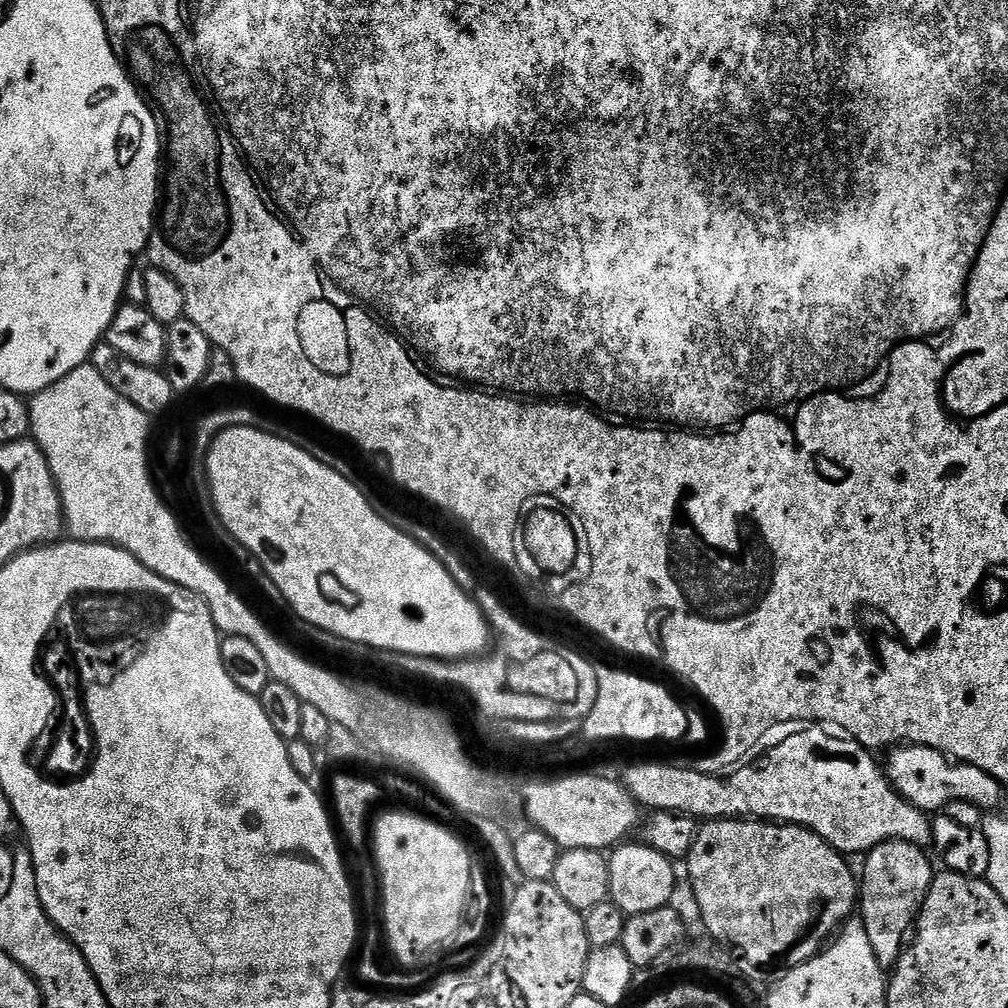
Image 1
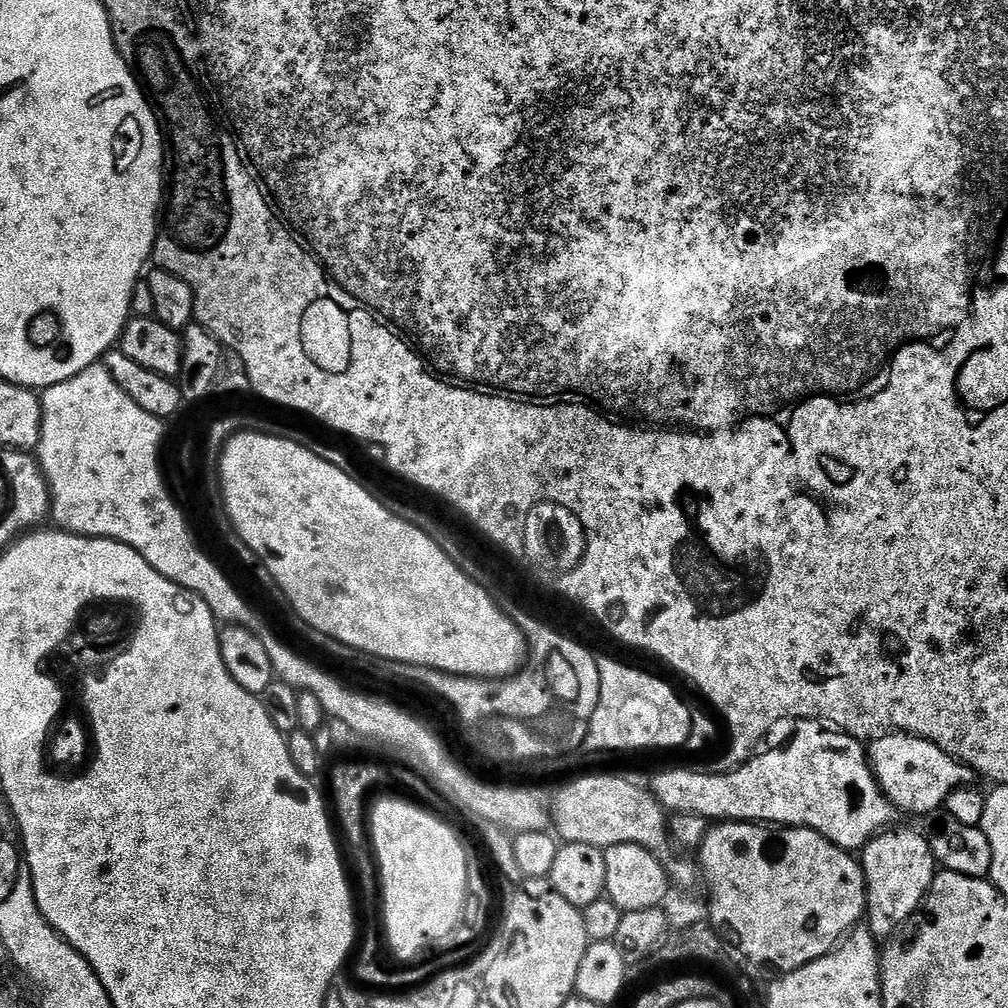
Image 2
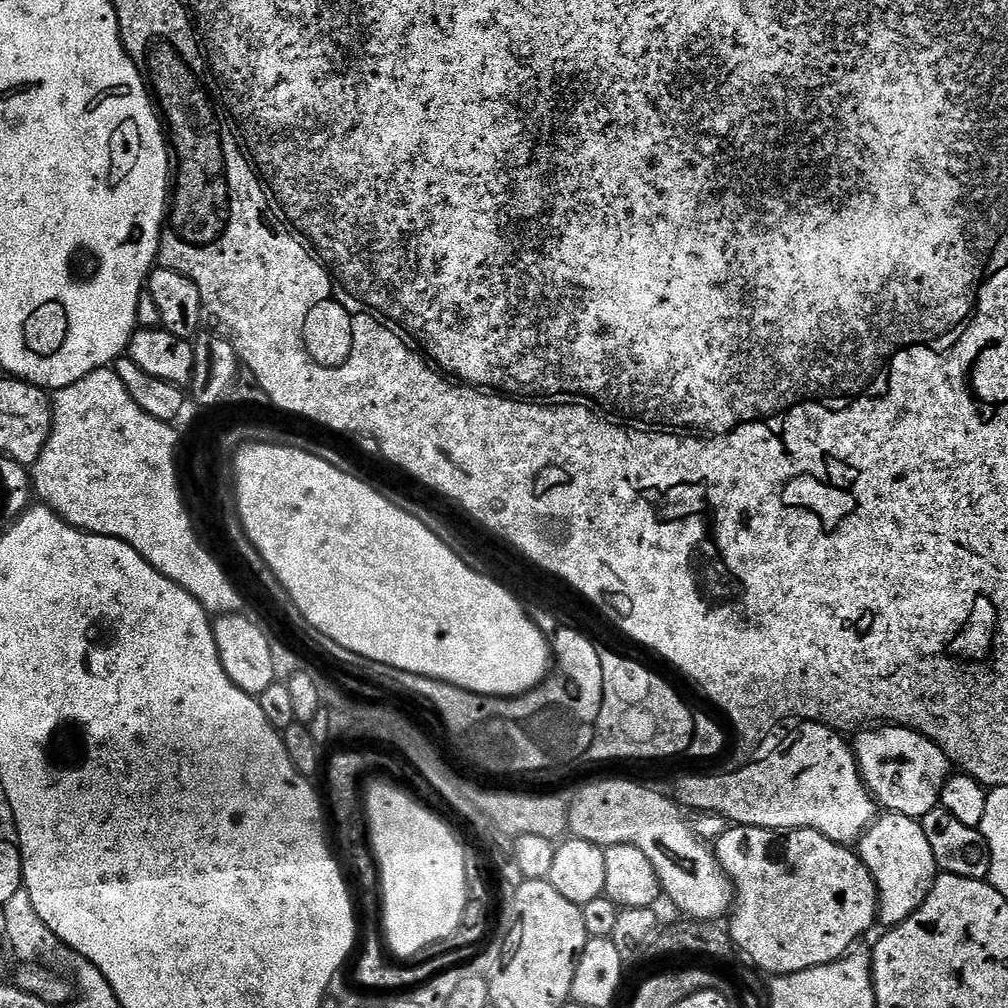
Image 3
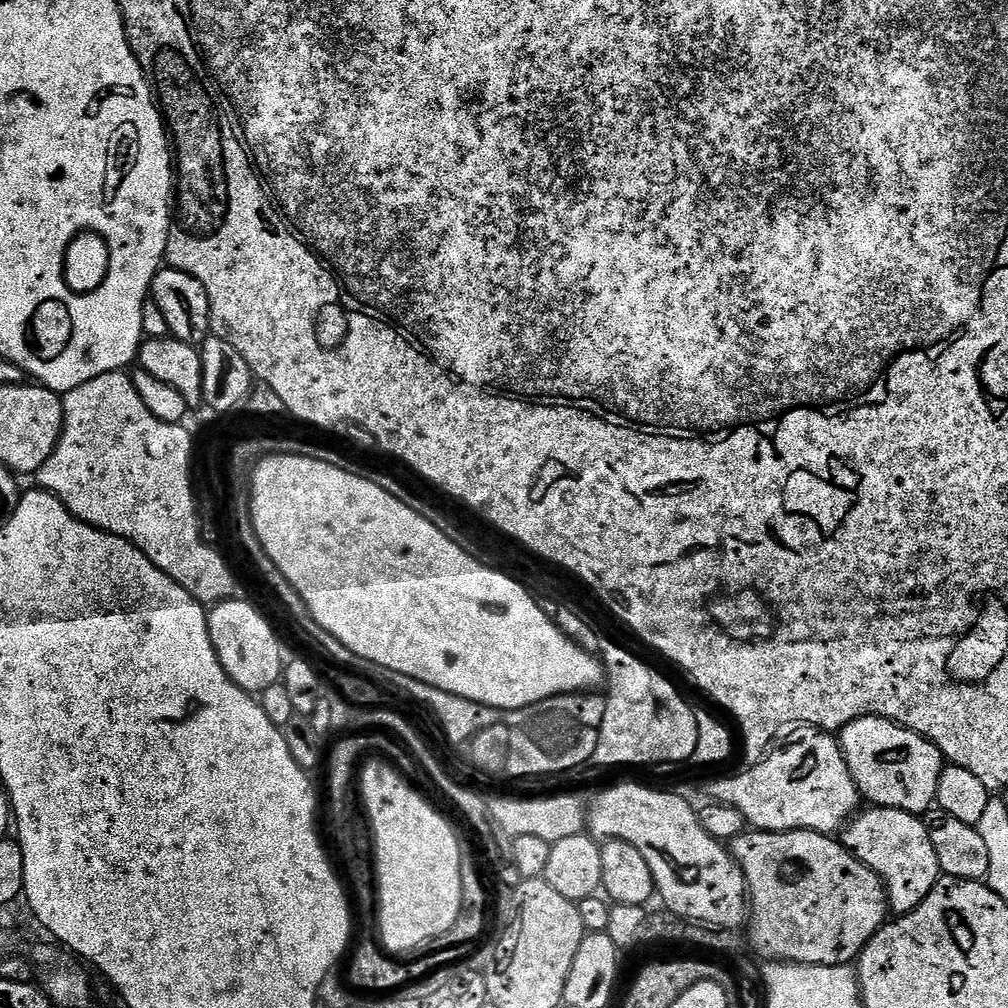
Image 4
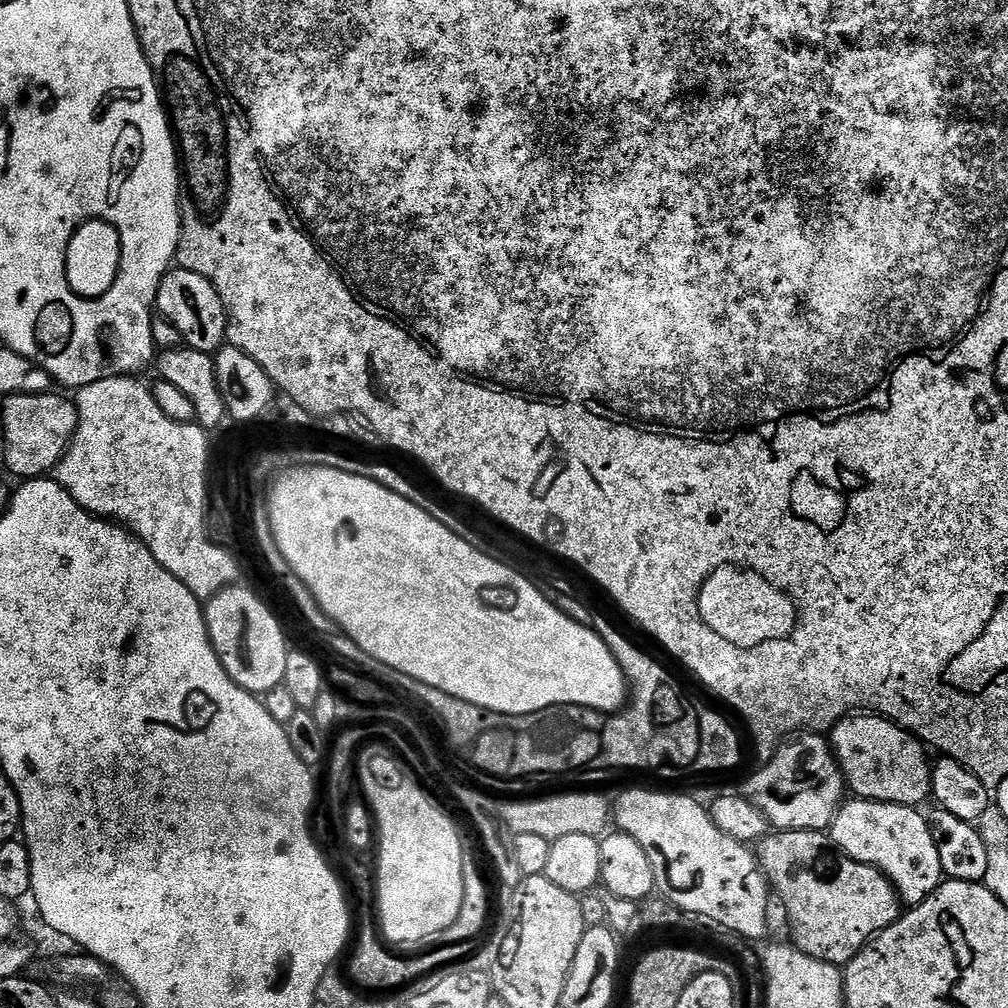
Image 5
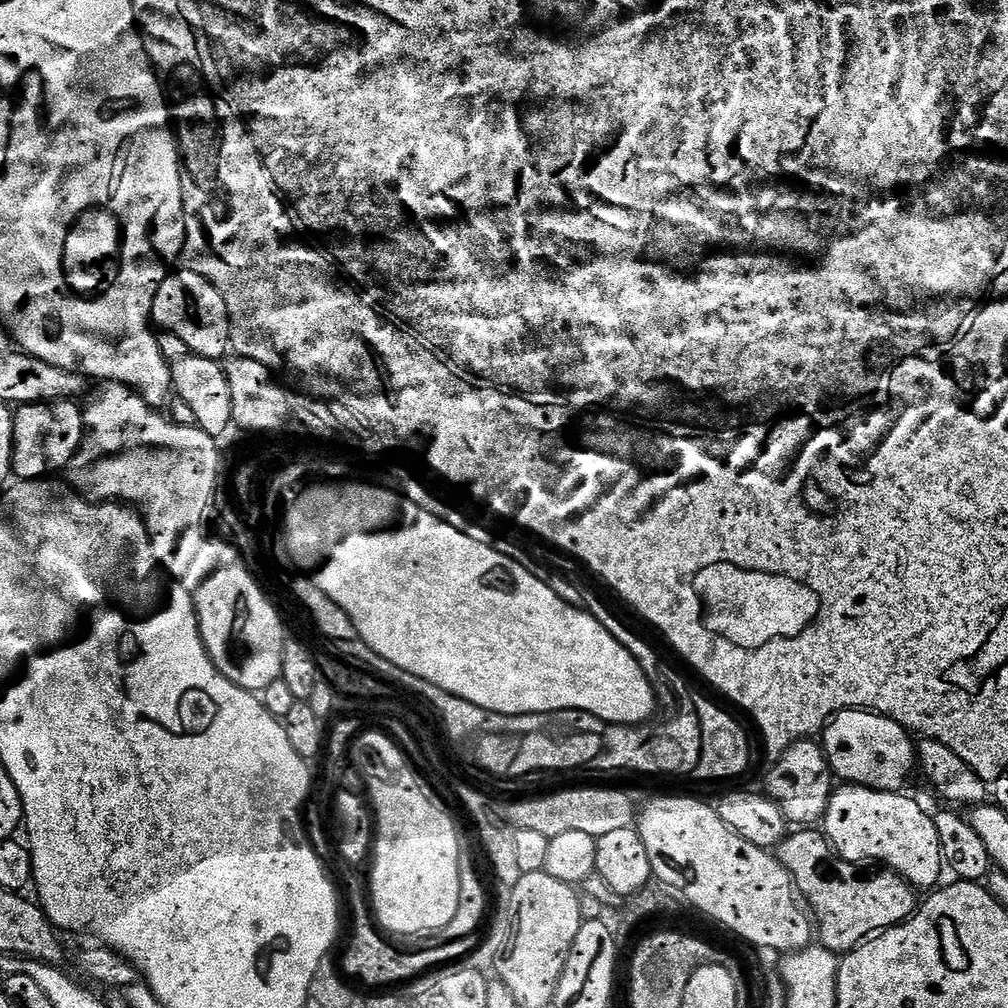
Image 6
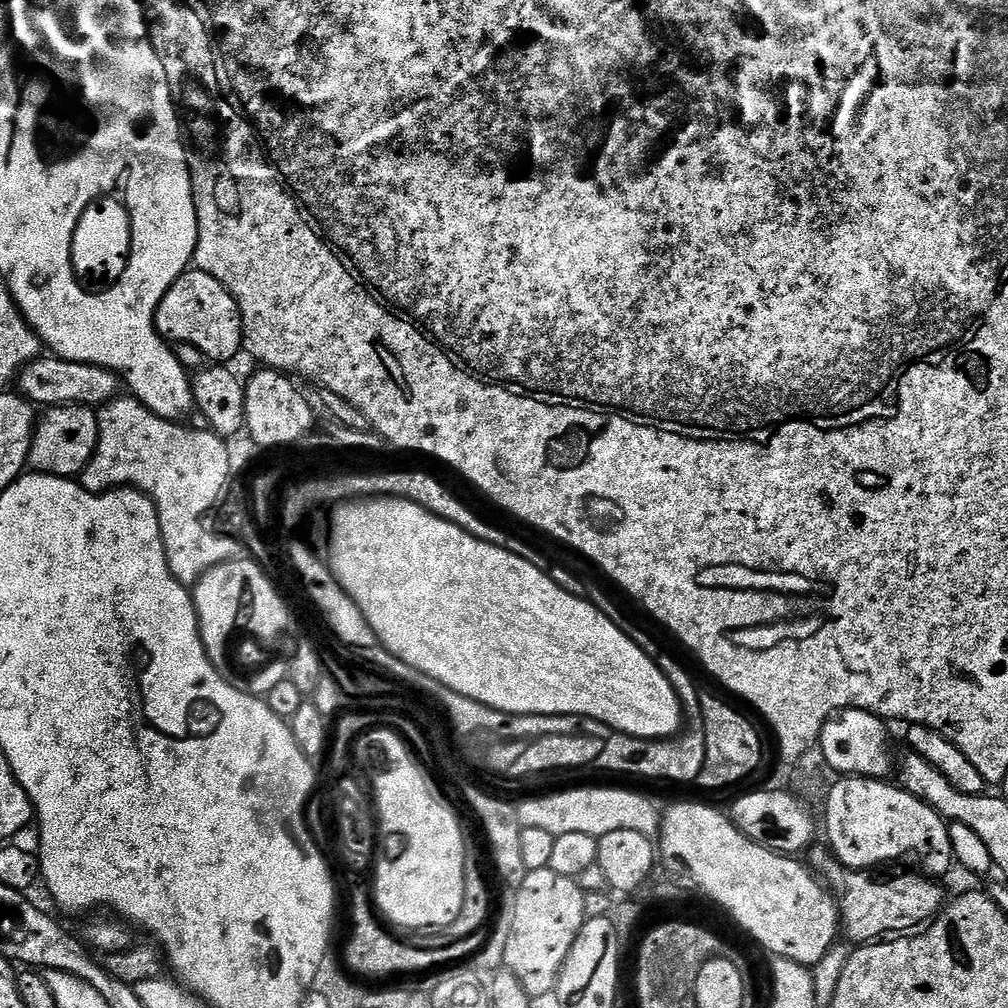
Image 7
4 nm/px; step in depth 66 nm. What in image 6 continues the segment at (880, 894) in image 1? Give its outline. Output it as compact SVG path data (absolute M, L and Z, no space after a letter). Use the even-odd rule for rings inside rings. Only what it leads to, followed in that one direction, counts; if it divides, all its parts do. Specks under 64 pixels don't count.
M856 784L837 787L828 799L822 832L836 855L844 860L858 865L868 862L864 860L877 860L880 863L877 865L897 872L917 890L932 890L941 883L940 871L944 872L946 865L938 830L933 817L927 816L920 809L919 802L911 800L908 794L879 792L873 788L860 788Z

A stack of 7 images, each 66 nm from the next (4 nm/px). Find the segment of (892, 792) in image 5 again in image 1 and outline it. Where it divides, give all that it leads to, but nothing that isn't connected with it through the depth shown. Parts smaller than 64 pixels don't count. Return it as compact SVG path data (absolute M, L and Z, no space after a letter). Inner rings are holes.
M917 744L893 747L887 756L886 775L889 784L902 799L910 801L914 807L924 812L939 813L952 800L972 803L981 810L996 810L1003 805L1000 803L1004 800L1005 785L999 784L993 776L986 774L986 770L978 770L978 766L964 764L944 752L923 748Z

